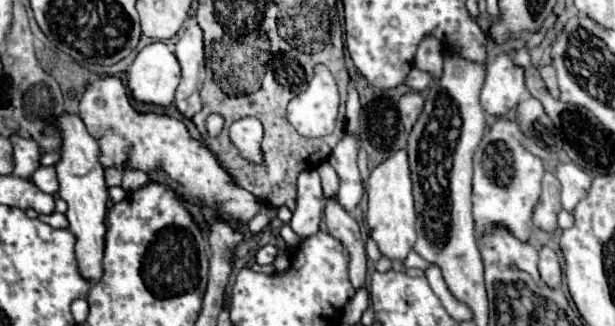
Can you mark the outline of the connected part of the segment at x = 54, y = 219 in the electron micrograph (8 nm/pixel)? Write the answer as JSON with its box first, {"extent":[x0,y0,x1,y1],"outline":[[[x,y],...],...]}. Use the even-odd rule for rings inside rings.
{"extent":[38,212,68,228],"outline":[[[52,212],[50,215],[40,214],[38,218],[44,220],[46,224],[50,224],[52,228],[68,228],[68,220],[66,220],[66,216],[60,214],[60,212]]]}

